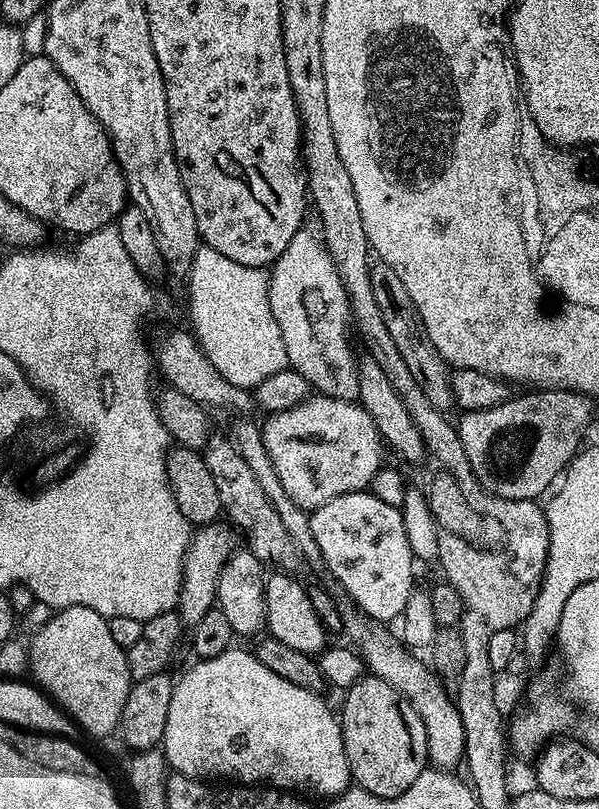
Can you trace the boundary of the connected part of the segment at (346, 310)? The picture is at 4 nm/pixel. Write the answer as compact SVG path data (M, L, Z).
M319 223L301 224L294 238L290 238L290 246L286 246L286 250L282 250L276 263L271 265L268 278L270 310L274 310L274 322L278 322L278 330L282 330L282 342L286 342L288 367L302 374L302 378L306 378L306 382L312 385L317 393L356 398L359 394L359 370L357 353L352 353L352 338L354 342L352 310L346 290L342 286L342 278L338 278L338 270L328 253L321 232Z

